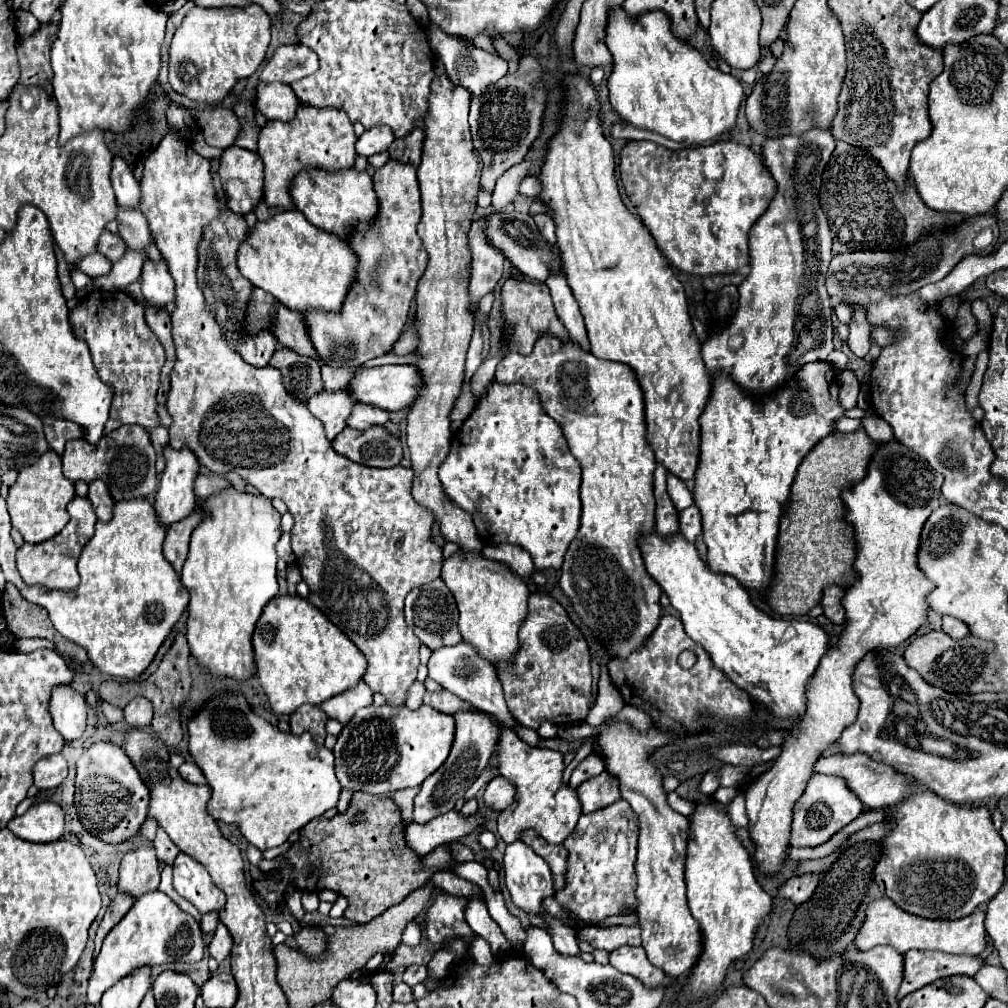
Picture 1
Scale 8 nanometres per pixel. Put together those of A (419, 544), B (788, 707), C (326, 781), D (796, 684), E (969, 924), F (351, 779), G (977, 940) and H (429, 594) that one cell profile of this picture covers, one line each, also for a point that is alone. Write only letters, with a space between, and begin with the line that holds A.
A
B D
C
E G
F
H

